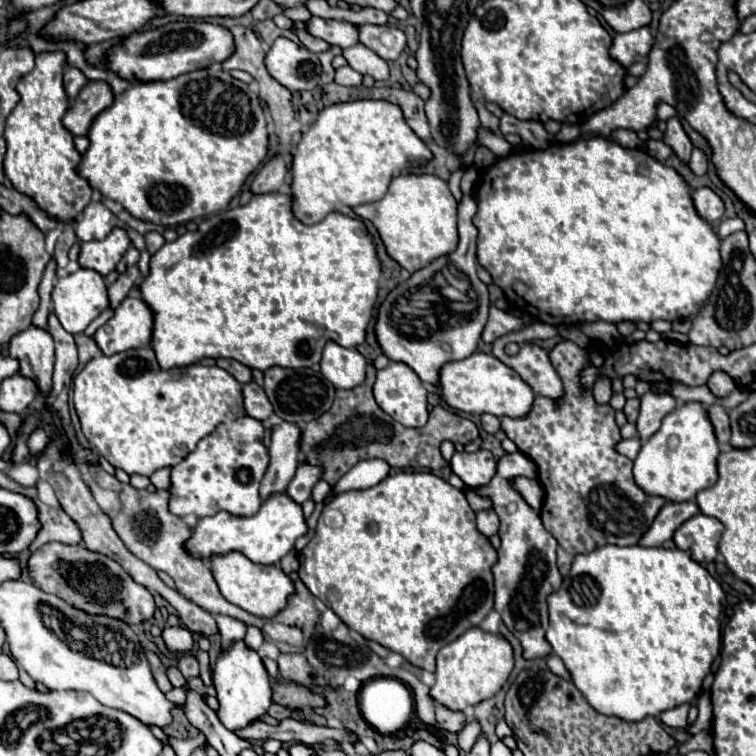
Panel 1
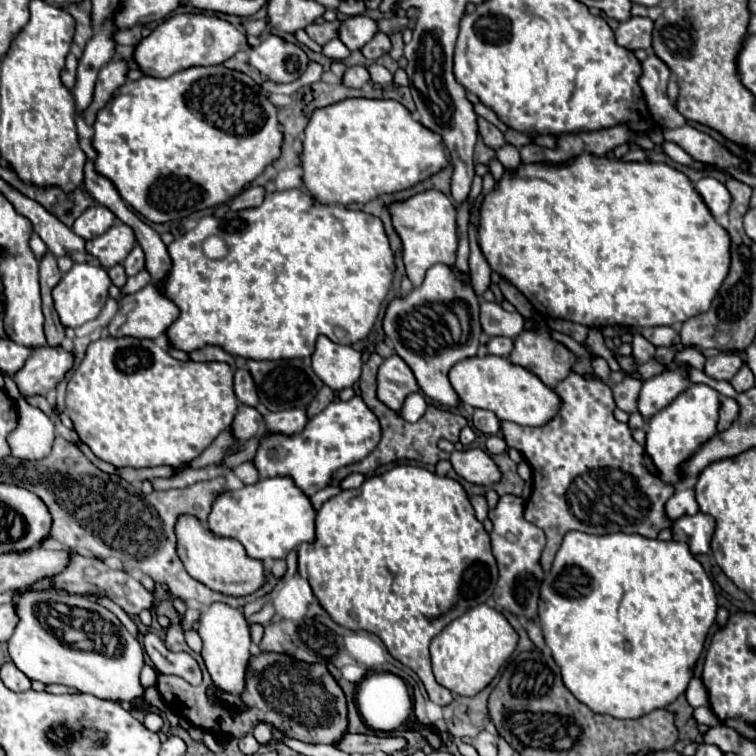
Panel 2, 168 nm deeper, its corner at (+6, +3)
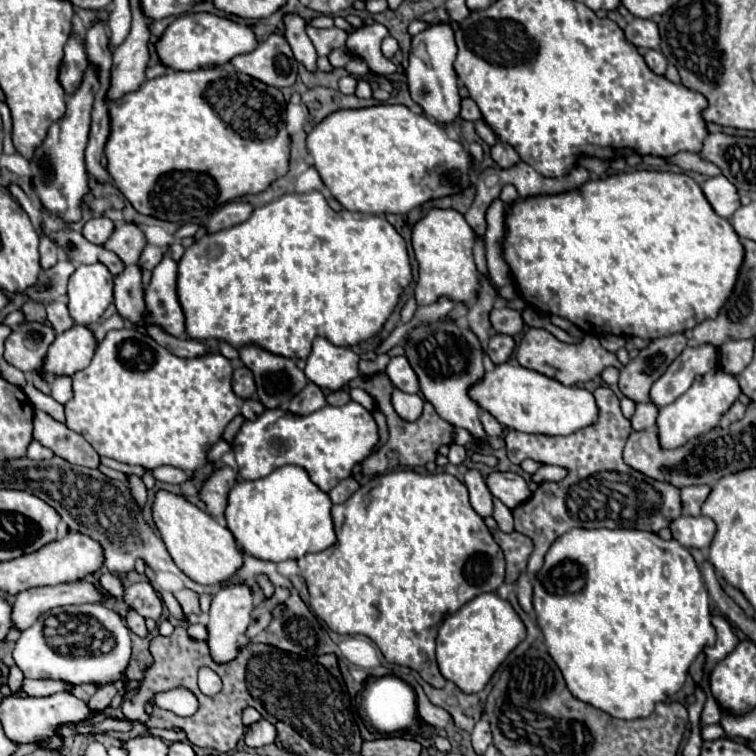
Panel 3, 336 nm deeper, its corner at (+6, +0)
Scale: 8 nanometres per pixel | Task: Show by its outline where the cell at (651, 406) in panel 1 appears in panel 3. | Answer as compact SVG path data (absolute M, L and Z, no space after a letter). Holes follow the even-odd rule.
M702 345L702 347L686 347L672 363L670 367L664 371L662 377L658 377L650 389L650 399L652 403L660 409L668 403L672 403L674 399L678 399L682 393L686 393L690 389L690 385L694 383L694 379L698 375L706 375L710 369L714 369L718 365L718 347L714 345Z

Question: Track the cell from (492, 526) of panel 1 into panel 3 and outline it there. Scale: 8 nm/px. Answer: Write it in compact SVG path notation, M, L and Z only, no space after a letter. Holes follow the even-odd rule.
M468 471L464 477L464 483L470 491L470 503L472 509L480 515L480 517L488 517L492 515L492 493L488 491L484 477L478 471Z

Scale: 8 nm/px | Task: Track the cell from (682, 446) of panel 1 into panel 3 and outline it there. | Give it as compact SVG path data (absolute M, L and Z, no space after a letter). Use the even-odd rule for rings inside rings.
M712 369L702 379L694 381L692 387L684 395L680 395L674 403L660 409L658 421L656 421L660 447L678 449L678 447L686 445L690 439L718 427L720 417L730 409L730 405L738 399L738 395L740 395L740 385L738 385L736 377L722 373L722 369Z

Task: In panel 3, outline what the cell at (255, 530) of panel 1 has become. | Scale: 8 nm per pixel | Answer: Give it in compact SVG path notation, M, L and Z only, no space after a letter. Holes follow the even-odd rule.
M286 465L286 467L272 471L270 475L262 477L262 479L236 483L228 491L224 519L226 519L226 527L232 531L234 539L242 545L242 549L246 553L250 553L256 559L280 563L286 559L300 559L306 553L318 553L318 551L324 551L330 545L334 545L336 535L334 535L334 527L332 527L330 507L332 507L332 501L330 501L328 493L322 493L310 481L308 473L302 467Z

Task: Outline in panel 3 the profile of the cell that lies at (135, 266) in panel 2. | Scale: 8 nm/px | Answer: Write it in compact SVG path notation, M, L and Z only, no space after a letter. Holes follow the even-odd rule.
M146 245L144 251L142 251L142 255L140 255L140 259L138 259L138 267L140 267L140 269L148 269L148 271L152 271L152 269L160 263L160 259L162 259L164 253L168 253L168 247Z

